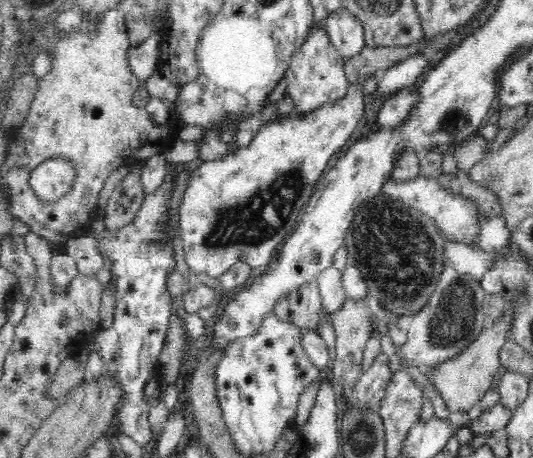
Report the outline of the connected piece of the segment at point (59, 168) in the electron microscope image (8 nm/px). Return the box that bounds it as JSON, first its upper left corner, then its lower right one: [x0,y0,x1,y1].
[31,160,72,200]

